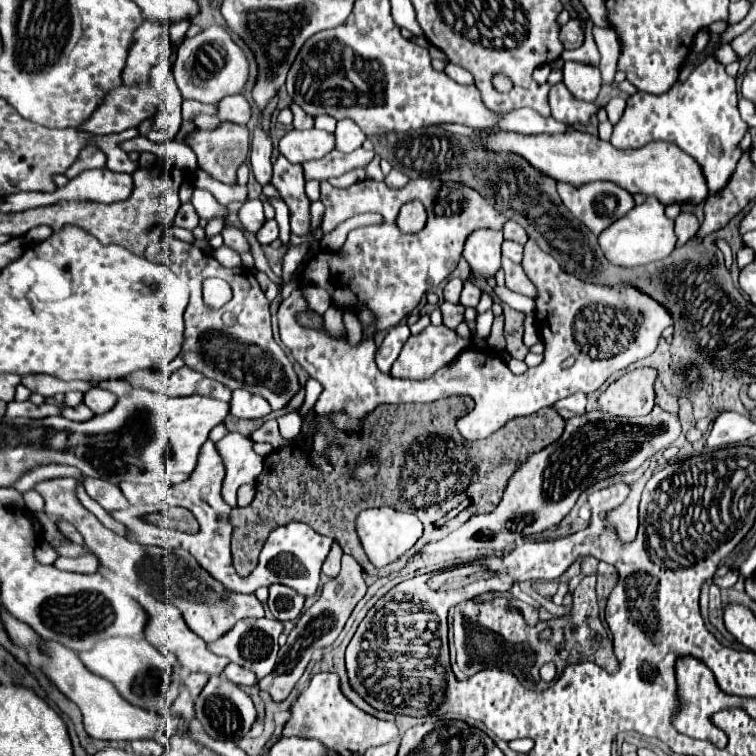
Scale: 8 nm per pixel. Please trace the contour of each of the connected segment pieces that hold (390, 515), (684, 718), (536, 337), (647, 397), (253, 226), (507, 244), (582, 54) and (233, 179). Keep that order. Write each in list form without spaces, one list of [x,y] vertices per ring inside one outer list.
[[[383,506],[383,508],[363,510],[357,516],[357,532],[361,536],[361,544],[363,544],[369,560],[377,568],[381,568],[381,566],[395,562],[399,556],[403,556],[409,548],[415,546],[415,542],[423,534],[423,524],[415,514],[407,514],[407,512],[399,512],[399,510]]]
[[[695,658],[679,660],[677,680],[679,680],[679,698],[681,698],[683,708],[681,708],[681,712],[677,712],[677,716],[673,720],[675,728],[685,736],[691,736],[697,740],[709,740],[718,748],[725,748],[728,742],[727,735],[711,724],[711,714],[719,712],[719,708],[731,708],[731,704],[739,704],[739,700],[735,700],[735,696],[723,696],[723,692],[719,692],[719,686],[715,684],[711,670]]]
[[[527,316],[524,320],[524,336],[523,341],[527,348],[531,348],[533,344],[541,341],[539,332],[535,328],[535,318],[533,316]]]
[[[651,368],[631,370],[629,374],[621,376],[613,384],[609,384],[609,388],[601,394],[601,398],[599,398],[601,410],[611,412],[615,416],[645,416],[645,414],[649,414],[655,405],[655,392],[653,392],[655,378],[657,378],[657,372]]]
[[[247,200],[243,208],[239,210],[239,220],[243,228],[251,234],[257,234],[257,230],[265,224],[265,214],[263,214],[263,202],[261,200]]]
[[[505,240],[505,242],[503,242],[503,256],[511,258],[515,264],[519,264],[519,262],[523,260],[523,246],[517,244],[517,242]]]
[[[591,19],[587,21],[585,28],[585,42],[581,48],[577,50],[565,50],[563,52],[563,60],[565,62],[579,62],[579,64],[589,64],[589,66],[599,66],[599,50],[597,50],[597,44],[593,40],[593,22]]]
[[[221,122],[215,130],[193,130],[183,140],[197,156],[197,168],[223,184],[237,184],[237,168],[245,162],[249,152],[249,130],[233,122]]]

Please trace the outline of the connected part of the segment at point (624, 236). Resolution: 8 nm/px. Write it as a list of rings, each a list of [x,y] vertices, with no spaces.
[[[655,196],[647,198],[641,206],[631,208],[623,218],[619,218],[615,224],[599,234],[599,246],[605,252],[607,260],[627,268],[663,260],[675,250],[675,244],[675,220],[665,216],[665,206]]]

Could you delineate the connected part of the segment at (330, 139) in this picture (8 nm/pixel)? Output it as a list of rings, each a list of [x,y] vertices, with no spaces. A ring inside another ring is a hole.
[[[289,130],[279,140],[279,152],[293,164],[317,160],[335,148],[335,136],[325,130]]]

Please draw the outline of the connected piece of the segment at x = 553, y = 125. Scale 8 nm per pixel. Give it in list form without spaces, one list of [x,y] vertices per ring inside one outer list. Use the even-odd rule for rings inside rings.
[[[519,108],[515,112],[501,114],[503,120],[499,122],[499,128],[511,128],[513,132],[523,134],[559,134],[567,132],[567,124],[557,122],[553,118],[543,118],[531,108]]]

